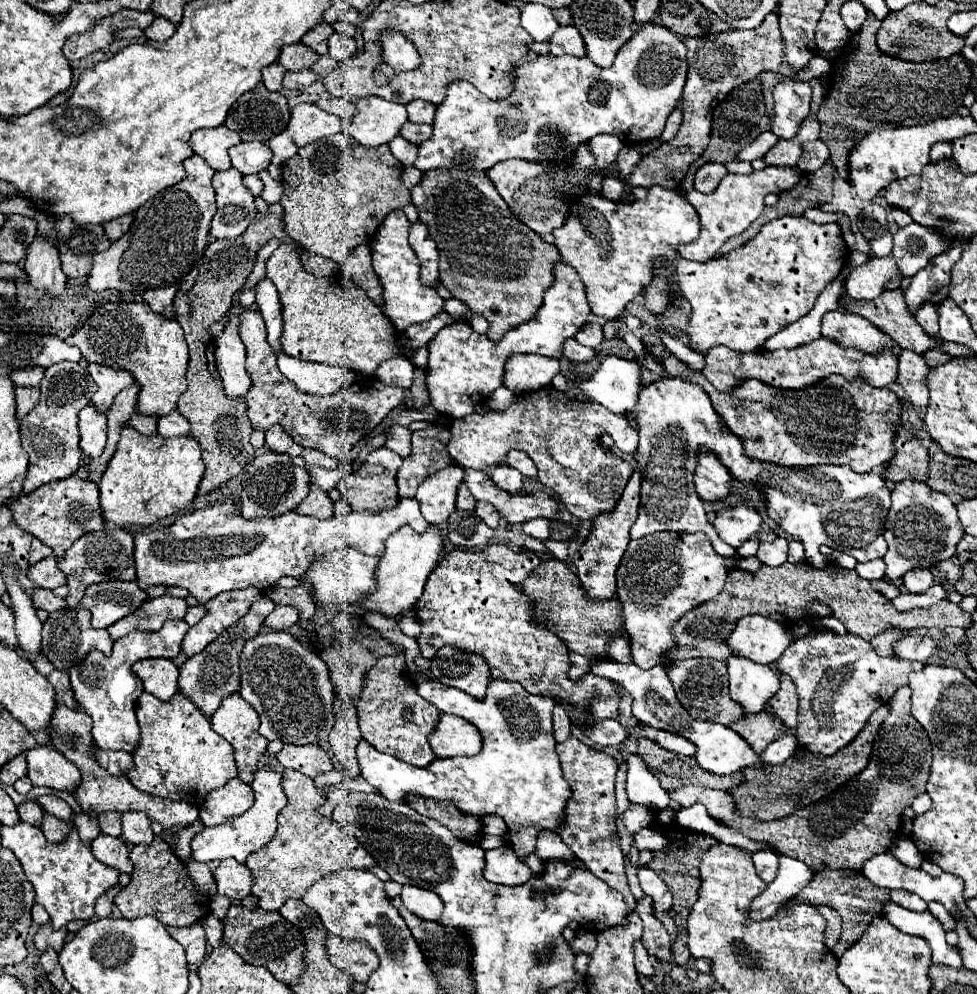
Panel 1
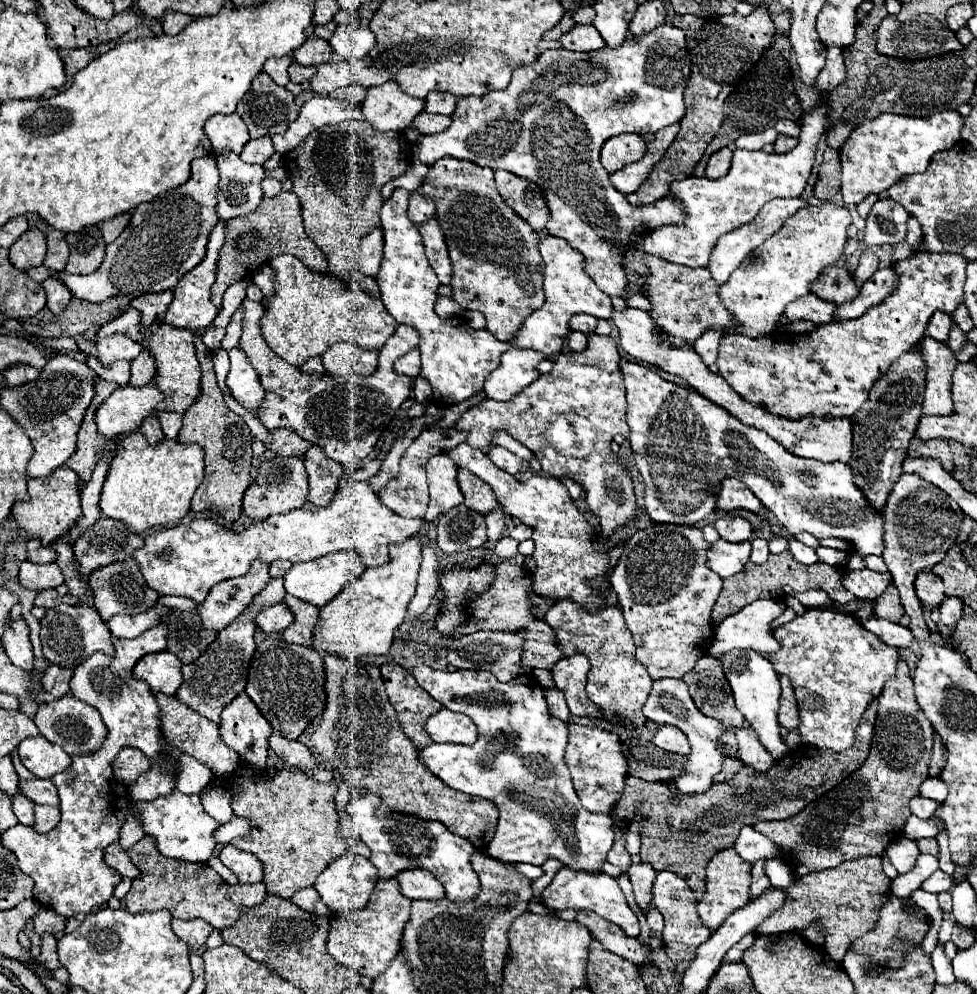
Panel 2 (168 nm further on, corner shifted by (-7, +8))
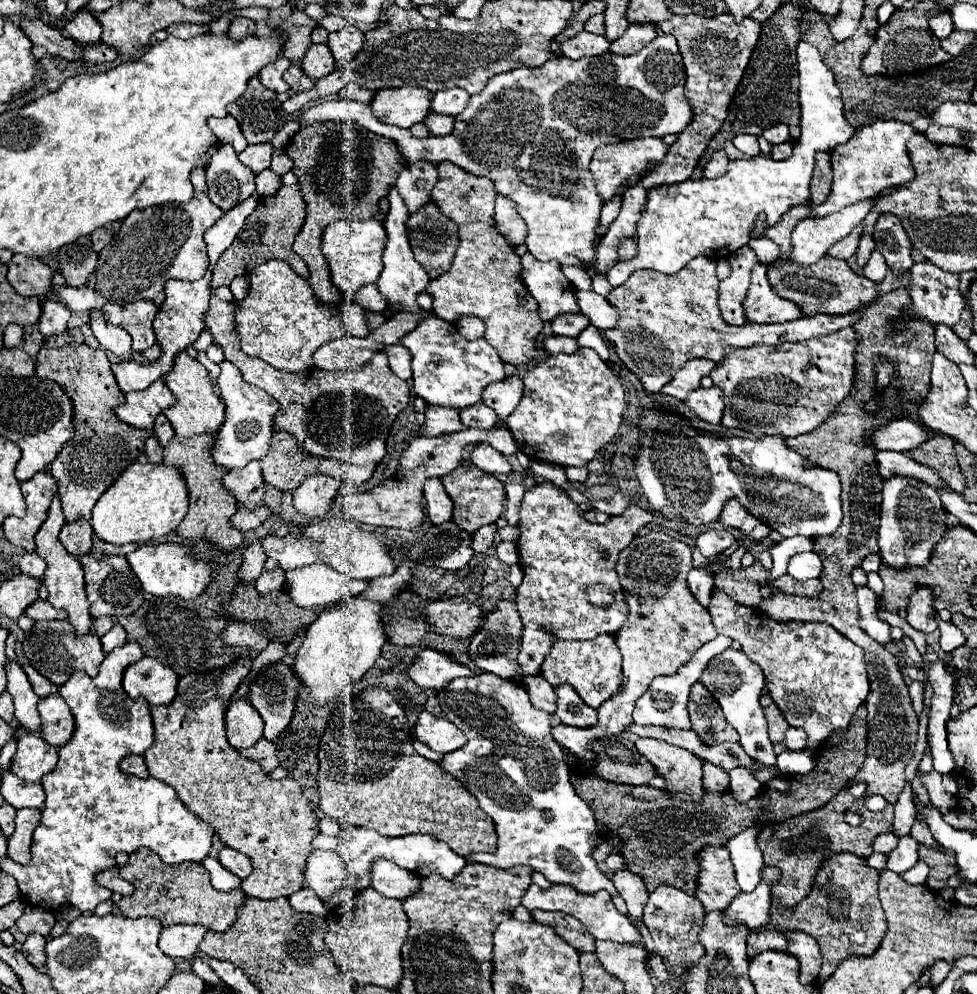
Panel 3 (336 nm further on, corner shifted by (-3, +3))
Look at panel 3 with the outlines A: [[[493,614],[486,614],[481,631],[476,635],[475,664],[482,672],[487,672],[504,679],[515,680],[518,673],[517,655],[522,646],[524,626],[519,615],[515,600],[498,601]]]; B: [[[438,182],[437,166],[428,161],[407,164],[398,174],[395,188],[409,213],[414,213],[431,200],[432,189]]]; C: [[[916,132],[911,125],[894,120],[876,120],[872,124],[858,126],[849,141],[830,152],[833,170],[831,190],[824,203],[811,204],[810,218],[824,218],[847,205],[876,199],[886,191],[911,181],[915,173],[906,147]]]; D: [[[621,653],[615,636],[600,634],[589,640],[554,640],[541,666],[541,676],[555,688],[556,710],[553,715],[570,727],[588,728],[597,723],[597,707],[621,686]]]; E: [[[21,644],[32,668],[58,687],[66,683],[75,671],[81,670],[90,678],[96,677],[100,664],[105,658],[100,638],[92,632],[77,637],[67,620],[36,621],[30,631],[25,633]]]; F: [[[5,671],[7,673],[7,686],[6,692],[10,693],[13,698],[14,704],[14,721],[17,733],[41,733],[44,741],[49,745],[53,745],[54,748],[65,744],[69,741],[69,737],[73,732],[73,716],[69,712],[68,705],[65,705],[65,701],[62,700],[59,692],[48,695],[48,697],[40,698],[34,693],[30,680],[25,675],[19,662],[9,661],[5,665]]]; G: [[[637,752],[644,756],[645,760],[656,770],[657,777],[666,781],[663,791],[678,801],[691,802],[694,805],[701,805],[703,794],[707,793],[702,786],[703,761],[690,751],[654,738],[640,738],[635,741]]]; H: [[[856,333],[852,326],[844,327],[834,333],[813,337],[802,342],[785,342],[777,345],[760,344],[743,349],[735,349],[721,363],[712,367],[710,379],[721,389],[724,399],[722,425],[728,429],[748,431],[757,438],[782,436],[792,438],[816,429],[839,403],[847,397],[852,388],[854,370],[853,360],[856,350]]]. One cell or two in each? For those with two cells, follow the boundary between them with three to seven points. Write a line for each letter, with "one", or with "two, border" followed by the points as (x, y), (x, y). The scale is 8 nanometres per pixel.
A: one
B: one
C: one
D: two, border (555, 688), (564, 683), (569, 684), (573, 691), (589, 707), (596, 709)
E: one
F: two, border (41, 698), (36, 704), (39, 712), (41, 732)
G: one
H: one

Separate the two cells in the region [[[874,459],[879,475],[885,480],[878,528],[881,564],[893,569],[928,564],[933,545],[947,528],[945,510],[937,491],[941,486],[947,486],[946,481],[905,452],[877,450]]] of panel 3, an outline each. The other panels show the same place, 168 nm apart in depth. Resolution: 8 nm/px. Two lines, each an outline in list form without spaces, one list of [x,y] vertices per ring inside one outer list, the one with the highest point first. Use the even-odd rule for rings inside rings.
[[[877,450],[876,453],[874,453],[874,459],[877,463],[879,475],[881,475],[884,480],[899,474],[919,478],[928,483],[928,485],[936,487],[936,490],[940,489],[941,486],[947,486],[946,481],[941,480],[941,478],[933,472],[933,469],[916,462],[915,459],[909,457],[908,453]]]
[[[899,474],[885,479],[881,490],[878,546],[881,564],[904,569],[928,564],[933,545],[947,528],[947,519],[936,487]]]

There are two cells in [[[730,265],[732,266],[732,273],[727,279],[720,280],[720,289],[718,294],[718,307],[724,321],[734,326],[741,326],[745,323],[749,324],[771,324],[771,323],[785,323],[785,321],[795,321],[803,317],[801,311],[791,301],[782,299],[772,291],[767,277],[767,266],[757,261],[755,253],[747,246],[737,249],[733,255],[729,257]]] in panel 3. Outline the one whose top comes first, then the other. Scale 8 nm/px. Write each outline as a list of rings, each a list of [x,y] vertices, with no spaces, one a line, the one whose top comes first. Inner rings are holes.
[[[747,246],[737,249],[733,255],[729,257],[732,273],[727,279],[720,280],[720,289],[718,294],[718,307],[724,321],[734,326],[745,324],[744,312],[742,303],[744,302],[745,294],[748,291],[751,282],[752,266],[758,263],[755,253]]]
[[[760,262],[752,266],[750,286],[742,303],[745,323],[785,323],[803,317],[795,304],[778,297],[772,291],[767,268]]]

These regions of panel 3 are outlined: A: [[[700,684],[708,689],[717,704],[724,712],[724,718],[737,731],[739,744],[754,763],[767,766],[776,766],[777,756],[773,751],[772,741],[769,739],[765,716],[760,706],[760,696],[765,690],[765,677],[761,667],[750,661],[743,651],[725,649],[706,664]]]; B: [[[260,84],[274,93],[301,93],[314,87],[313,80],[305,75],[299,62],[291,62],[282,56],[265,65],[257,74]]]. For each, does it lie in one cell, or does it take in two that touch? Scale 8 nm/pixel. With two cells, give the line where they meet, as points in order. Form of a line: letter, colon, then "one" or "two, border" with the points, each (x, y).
A: one
B: two, border (291, 62), (282, 74), (283, 80), (290, 91)

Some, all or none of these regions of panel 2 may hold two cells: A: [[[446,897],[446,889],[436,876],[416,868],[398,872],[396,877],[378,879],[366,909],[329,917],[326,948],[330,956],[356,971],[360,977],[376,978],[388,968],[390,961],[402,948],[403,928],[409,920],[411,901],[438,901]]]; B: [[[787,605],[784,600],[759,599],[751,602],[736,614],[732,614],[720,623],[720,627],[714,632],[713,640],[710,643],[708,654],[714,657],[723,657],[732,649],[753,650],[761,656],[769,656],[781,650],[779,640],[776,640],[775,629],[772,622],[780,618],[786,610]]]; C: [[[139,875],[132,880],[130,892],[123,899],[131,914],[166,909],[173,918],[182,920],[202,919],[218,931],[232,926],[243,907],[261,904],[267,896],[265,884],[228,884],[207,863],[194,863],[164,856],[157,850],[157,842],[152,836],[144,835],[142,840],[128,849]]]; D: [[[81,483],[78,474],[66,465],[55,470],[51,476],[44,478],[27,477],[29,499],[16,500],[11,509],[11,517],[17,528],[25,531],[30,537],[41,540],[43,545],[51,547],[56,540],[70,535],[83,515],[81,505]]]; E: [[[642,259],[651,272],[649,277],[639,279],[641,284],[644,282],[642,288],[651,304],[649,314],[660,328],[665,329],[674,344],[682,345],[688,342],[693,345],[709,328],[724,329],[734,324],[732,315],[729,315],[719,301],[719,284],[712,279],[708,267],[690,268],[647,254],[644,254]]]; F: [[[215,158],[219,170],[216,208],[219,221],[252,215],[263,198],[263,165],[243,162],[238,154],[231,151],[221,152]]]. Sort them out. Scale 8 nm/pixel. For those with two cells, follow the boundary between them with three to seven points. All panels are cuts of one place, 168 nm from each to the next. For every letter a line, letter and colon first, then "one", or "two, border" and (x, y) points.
A: two, border (394, 878), (398, 881), (399, 889), (411, 900)
B: one
C: one
D: one
E: one
F: one

